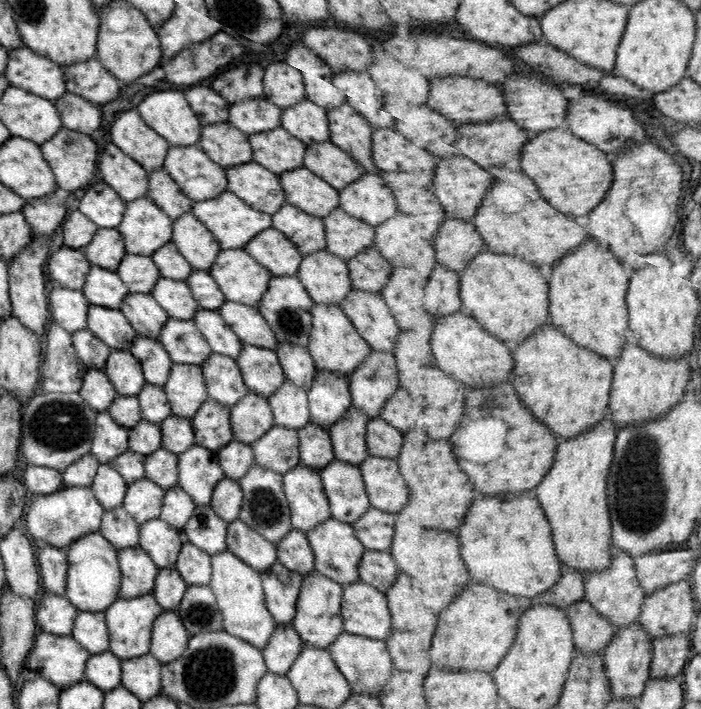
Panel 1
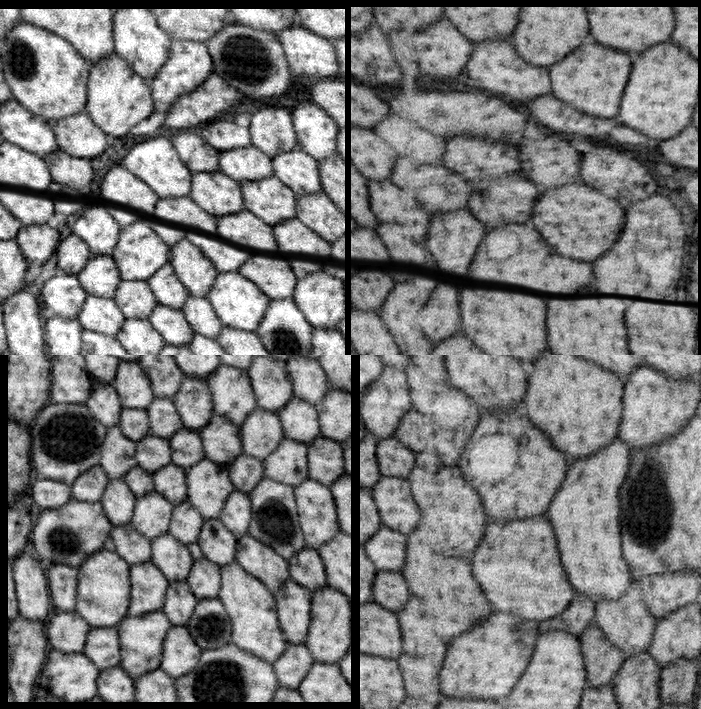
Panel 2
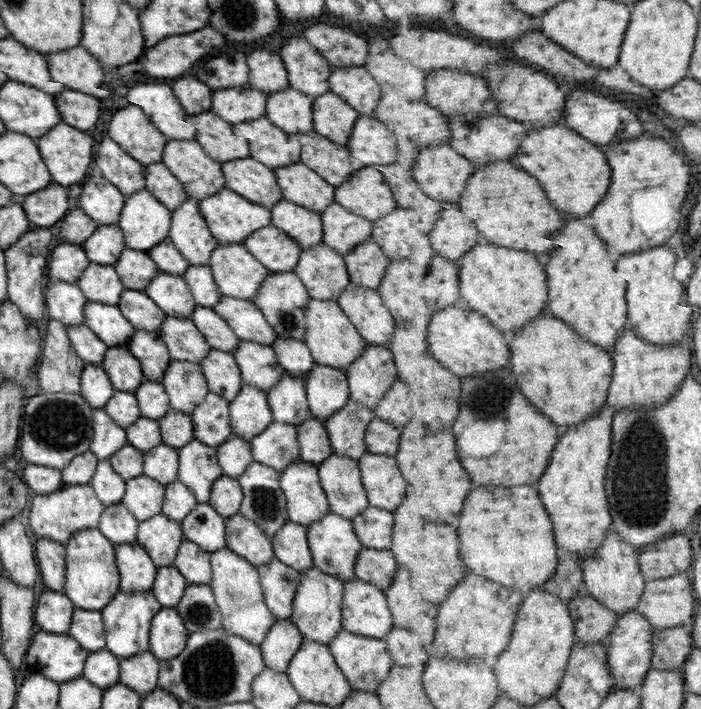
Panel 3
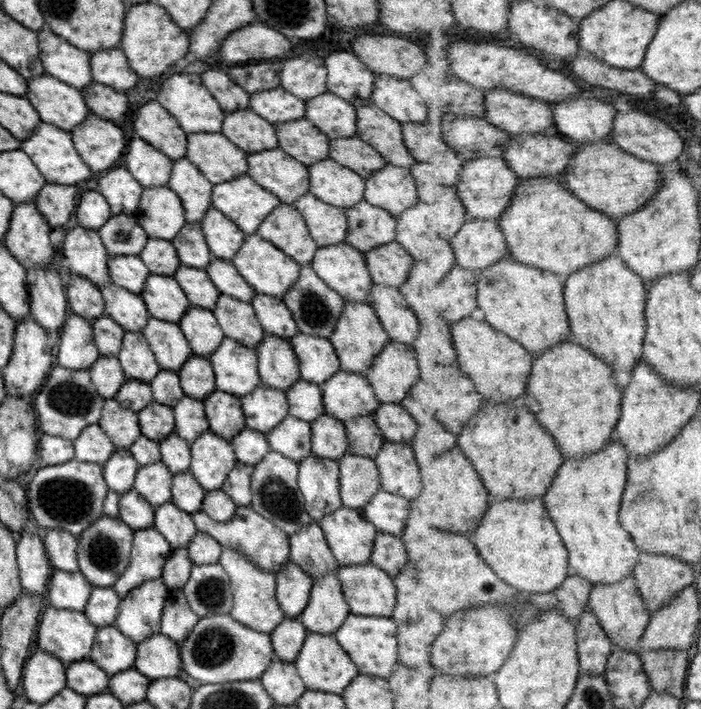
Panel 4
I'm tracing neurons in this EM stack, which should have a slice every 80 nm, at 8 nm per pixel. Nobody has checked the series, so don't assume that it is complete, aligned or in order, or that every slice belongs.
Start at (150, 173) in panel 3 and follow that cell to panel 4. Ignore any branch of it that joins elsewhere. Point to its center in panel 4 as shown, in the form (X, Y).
(195, 191)

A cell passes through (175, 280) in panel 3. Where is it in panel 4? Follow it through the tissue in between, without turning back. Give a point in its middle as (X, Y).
(199, 291)

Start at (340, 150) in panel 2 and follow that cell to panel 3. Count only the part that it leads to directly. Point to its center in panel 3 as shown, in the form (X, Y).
(354, 86)

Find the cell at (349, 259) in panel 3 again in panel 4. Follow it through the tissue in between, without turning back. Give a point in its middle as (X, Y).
(389, 266)

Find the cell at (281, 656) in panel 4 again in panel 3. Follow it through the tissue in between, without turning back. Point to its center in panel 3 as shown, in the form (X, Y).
(277, 650)

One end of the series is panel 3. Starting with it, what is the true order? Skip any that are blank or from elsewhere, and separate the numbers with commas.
3, 1, 2, 4

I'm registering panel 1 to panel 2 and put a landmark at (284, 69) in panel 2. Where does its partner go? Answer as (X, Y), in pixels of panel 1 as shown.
(279, 21)

